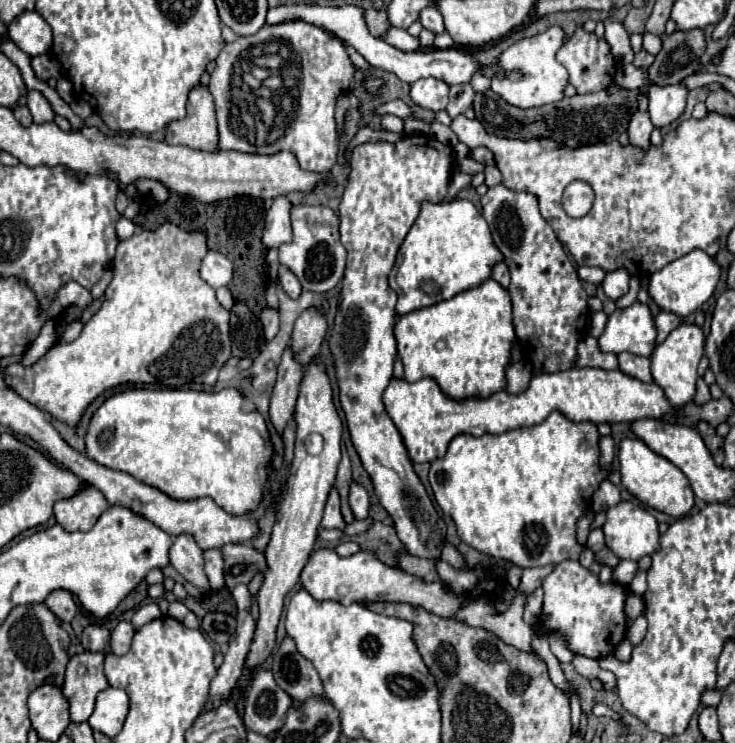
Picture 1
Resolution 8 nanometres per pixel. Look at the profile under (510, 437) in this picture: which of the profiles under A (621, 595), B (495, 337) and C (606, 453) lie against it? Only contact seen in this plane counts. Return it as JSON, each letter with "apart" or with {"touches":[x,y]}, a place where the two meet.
{"A":{"touches":[566,560]},"B":"apart","C":{"touches":[598,456]}}

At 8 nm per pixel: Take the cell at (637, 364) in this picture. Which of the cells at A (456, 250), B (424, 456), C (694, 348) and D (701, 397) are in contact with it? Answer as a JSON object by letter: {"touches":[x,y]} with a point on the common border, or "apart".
{"A":"apart","B":{"touches":[635,377]},"C":{"touches":[650,370]},"D":"apart"}

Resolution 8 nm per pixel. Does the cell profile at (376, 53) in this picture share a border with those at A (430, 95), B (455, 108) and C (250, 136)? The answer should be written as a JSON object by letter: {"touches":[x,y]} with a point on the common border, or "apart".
{"A":{"touches":[433,78]},"B":{"touches":[459,83]},"C":{"touches":[296,19]}}

